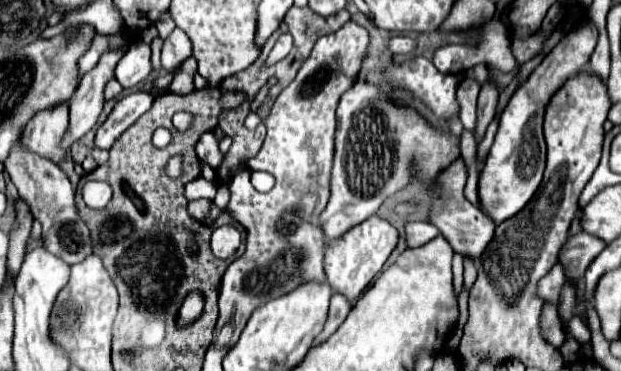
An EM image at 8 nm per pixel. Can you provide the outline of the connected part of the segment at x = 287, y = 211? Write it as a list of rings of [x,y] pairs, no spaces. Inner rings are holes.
[[[347,21],[335,33],[317,39],[295,79],[279,93],[271,113],[263,119],[267,137],[249,167],[269,171],[275,177],[275,187],[269,193],[249,189],[249,199],[231,199],[225,209],[247,229],[247,249],[223,275],[219,325],[245,325],[249,315],[267,301],[287,295],[301,283],[325,281],[325,239],[315,219],[315,207],[319,199],[321,213],[329,199],[337,101],[359,75],[367,45],[369,35],[355,21]]]

